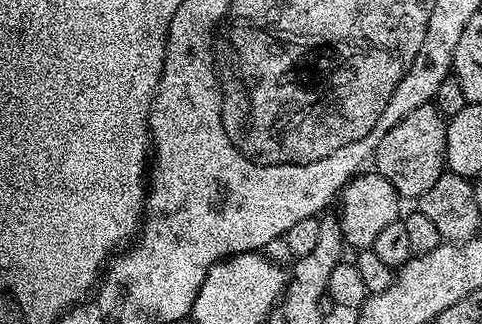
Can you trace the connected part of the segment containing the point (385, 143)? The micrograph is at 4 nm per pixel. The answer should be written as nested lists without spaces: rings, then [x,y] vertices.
[[[429,102],[412,109],[412,113],[405,115],[399,123],[392,125],[392,129],[388,129],[388,133],[384,133],[380,145],[373,153],[372,163],[378,174],[392,181],[392,189],[396,189],[403,200],[421,199],[447,170],[447,122],[447,116],[441,115],[433,102]]]

